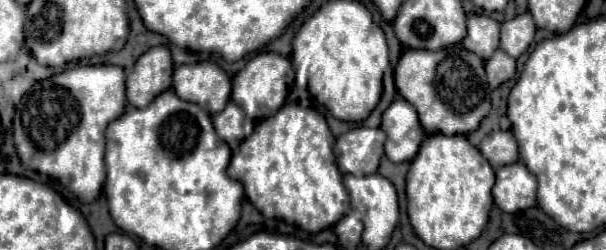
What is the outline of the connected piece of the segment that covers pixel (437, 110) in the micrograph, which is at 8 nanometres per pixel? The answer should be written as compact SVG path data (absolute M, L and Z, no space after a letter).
M461 44L443 48L439 52L431 50L405 50L399 58L399 64L395 68L395 86L397 92L413 104L421 116L421 126L427 134L469 134L479 128L481 120L491 112L491 98L489 98L489 84L485 76L485 62L479 56L473 56L473 52L465 52Z

